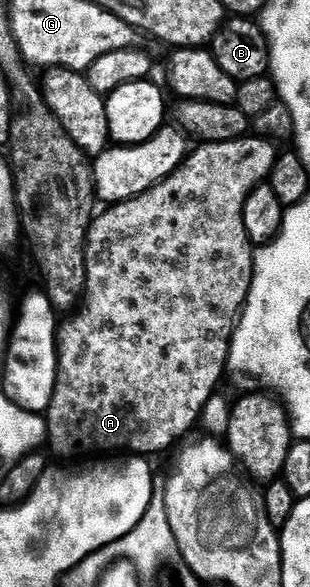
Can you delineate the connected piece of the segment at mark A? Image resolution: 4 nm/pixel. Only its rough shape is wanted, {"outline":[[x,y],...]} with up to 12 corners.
{"outline":[[271,139],[201,143],[104,208],[47,443],[198,426],[253,284]]}

